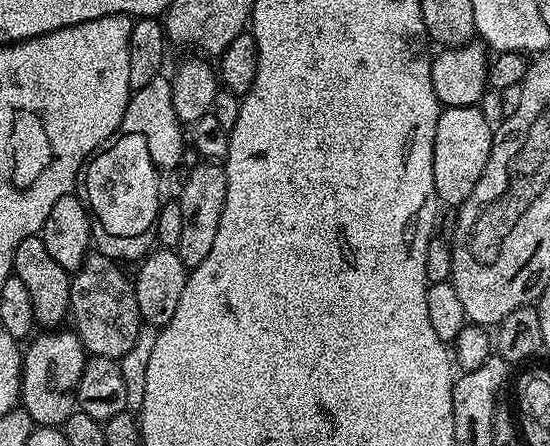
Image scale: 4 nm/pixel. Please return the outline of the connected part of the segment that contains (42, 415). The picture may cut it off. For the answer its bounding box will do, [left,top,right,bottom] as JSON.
[19,329,89,428]

